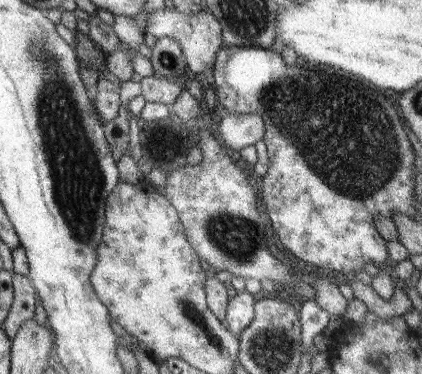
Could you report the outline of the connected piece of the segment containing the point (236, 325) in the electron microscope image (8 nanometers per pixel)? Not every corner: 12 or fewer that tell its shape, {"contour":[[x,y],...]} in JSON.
{"contour":[[237,292],[227,302],[224,325],[234,340],[253,317],[256,296]]}

